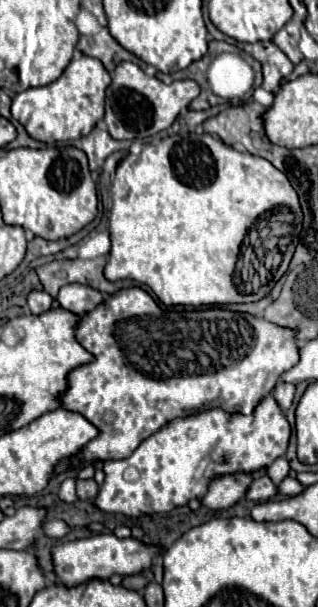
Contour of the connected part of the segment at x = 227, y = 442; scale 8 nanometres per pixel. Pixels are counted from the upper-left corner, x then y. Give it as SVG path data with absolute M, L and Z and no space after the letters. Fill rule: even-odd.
M272 395L262 397L262 403L258 403L258 413L252 415L228 413L222 409L206 409L196 415L172 419L170 423L166 423L166 427L160 427L154 435L150 435L150 439L144 439L130 457L104 463L106 481L100 487L96 505L106 513L122 513L128 517L138 517L144 513L168 513L176 507L186 505L192 497L202 497L208 489L208 483L214 477L238 471L252 473L272 465L276 457L286 453L288 439L290 439L290 425ZM128 469L136 471L134 479L124 475Z

